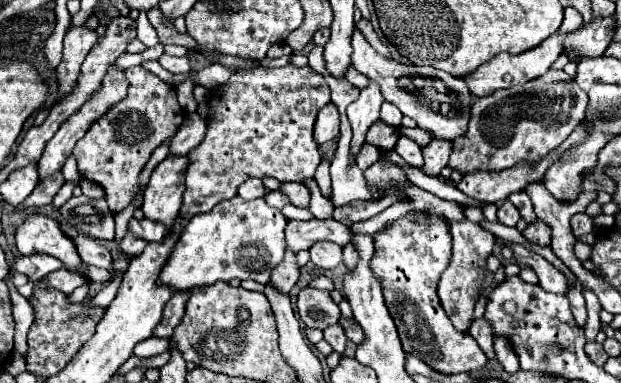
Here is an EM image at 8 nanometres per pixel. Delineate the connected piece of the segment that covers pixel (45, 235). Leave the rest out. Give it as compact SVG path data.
M30 215L24 219L24 223L16 229L16 247L22 255L32 253L46 253L56 259L60 259L70 271L76 271L86 277L84 271L78 271L76 267L82 267L80 255L74 249L72 239L68 239L60 225L46 217L46 215Z

